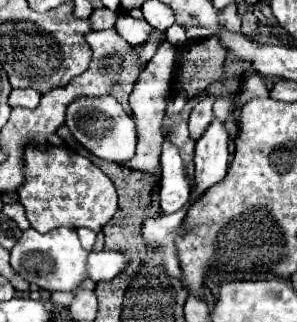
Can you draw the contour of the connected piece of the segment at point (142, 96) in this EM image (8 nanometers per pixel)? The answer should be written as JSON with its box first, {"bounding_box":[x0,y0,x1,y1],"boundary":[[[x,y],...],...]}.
{"bounding_box":[128,41,174,175],"boundary":[[[164,41],[156,55],[148,61],[146,69],[140,73],[136,85],[134,85],[134,91],[130,93],[130,107],[132,107],[132,117],[136,121],[136,129],[138,129],[138,147],[136,147],[136,155],[134,159],[128,163],[128,167],[132,169],[140,169],[148,175],[154,175],[158,173],[160,169],[160,153],[162,153],[162,143],[164,143],[164,137],[162,137],[162,117],[164,117],[164,111],[166,111],[166,103],[168,103],[168,95],[170,95],[170,83],[172,83],[172,71],[174,71],[174,47]]]}

